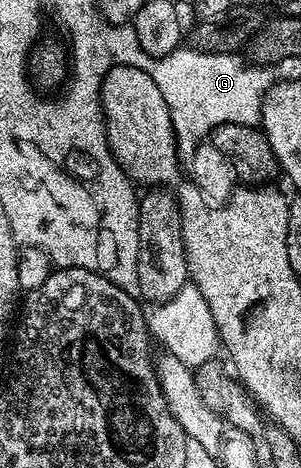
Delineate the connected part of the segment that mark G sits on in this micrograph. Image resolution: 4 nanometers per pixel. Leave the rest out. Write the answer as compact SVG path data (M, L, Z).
M180 45L164 57L147 57L141 68L157 83L171 109L177 148L185 157L190 157L217 126L225 123L258 126L264 97L273 84L272 72L266 66L247 62L236 54L199 52L187 45Z

